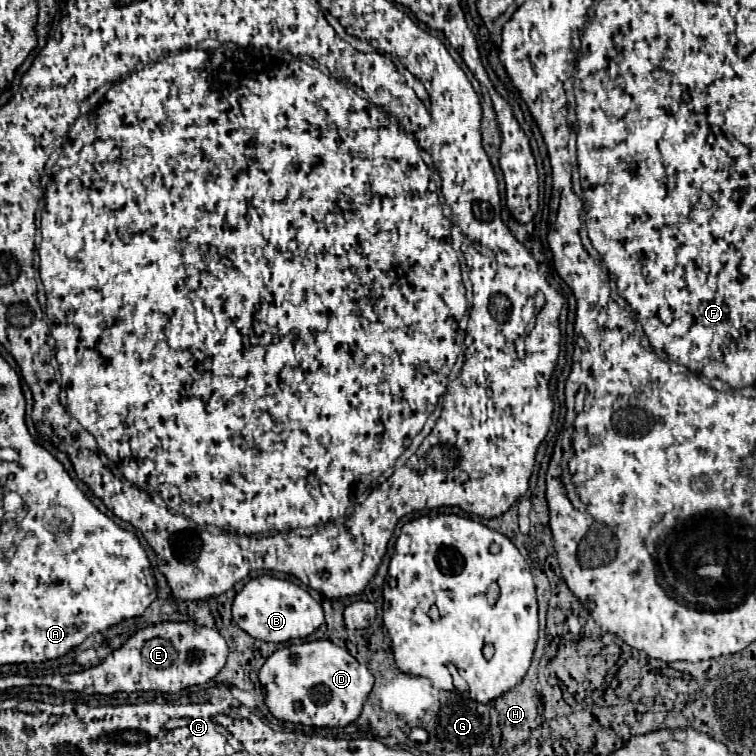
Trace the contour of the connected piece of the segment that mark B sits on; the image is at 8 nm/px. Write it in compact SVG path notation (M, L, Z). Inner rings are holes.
M274 576L252 578L234 598L234 622L252 638L282 644L288 640L302 640L324 624L322 606L300 586Z

